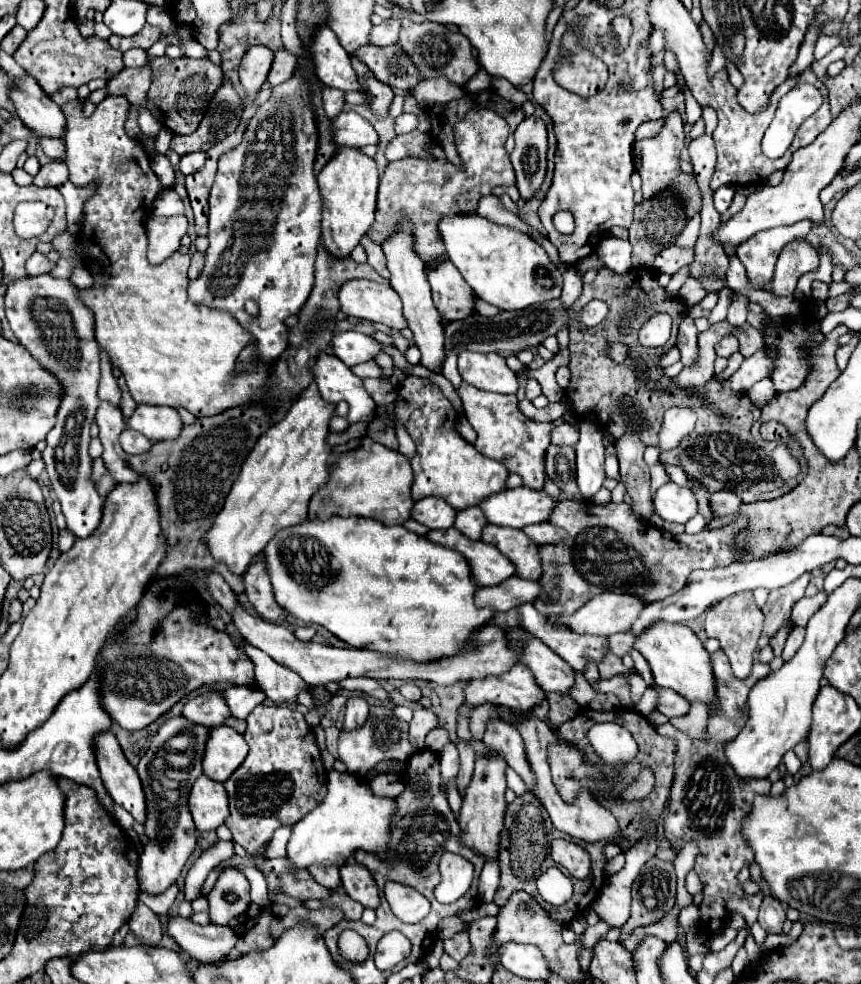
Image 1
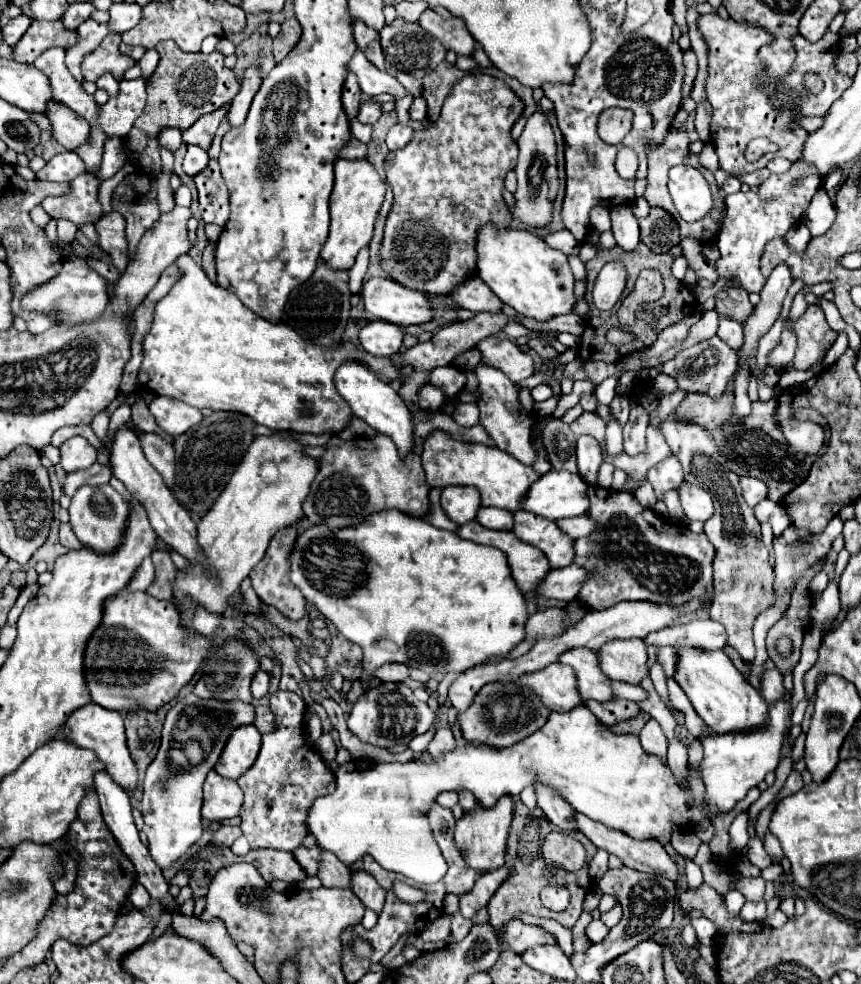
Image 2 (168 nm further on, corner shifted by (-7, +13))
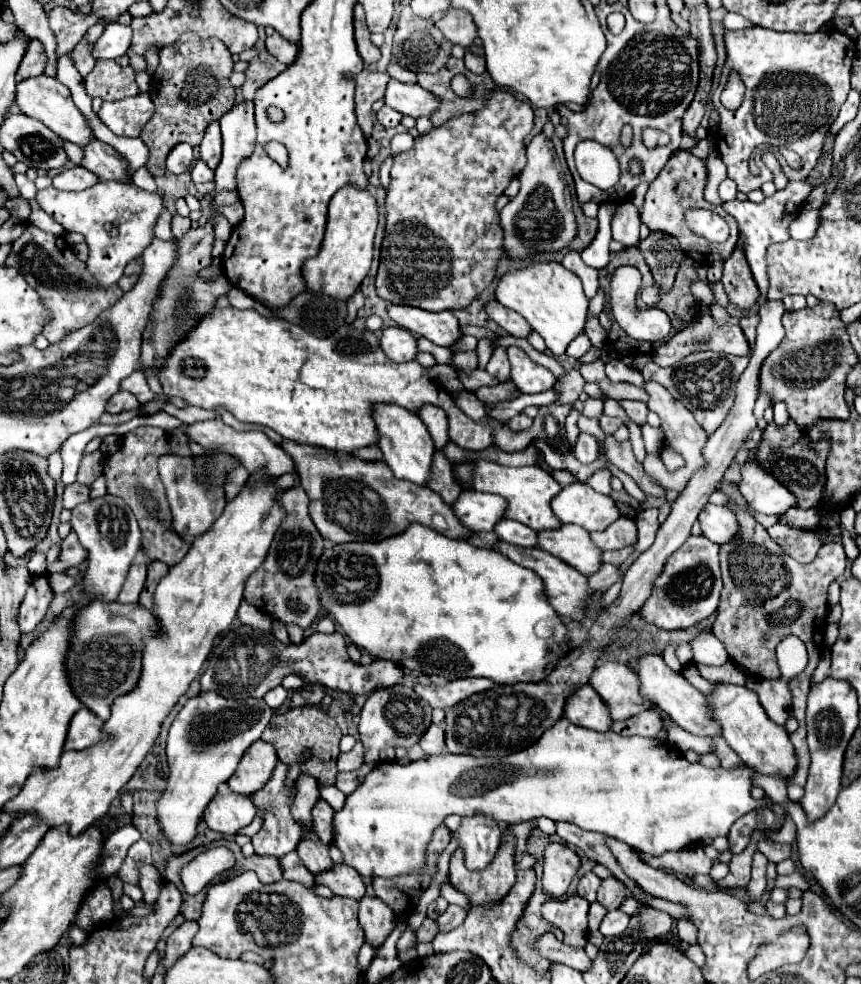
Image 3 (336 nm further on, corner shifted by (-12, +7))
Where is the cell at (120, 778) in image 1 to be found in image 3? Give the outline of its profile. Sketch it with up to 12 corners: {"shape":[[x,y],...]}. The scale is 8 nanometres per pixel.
{"shape":[[86,708],[70,720],[64,750],[82,750],[102,738],[104,722]]}

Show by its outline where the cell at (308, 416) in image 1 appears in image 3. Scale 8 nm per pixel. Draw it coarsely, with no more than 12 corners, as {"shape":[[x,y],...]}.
{"shape":[[250,476],[154,592],[160,636],[106,738],[6,804],[74,836],[108,814],[236,618],[284,516]]}

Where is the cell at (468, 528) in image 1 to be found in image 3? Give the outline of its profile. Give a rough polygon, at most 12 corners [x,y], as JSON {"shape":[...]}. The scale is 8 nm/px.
{"shape":[[504,518],[494,532],[500,540],[536,548],[538,534],[516,520]]}

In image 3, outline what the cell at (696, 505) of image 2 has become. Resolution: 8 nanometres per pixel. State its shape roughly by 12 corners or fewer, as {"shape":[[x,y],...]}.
{"shape":[[706,504],[698,520],[716,544],[730,542],[740,528],[726,506]]}

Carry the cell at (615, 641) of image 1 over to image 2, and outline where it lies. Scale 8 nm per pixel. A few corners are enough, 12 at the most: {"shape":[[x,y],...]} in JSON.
{"shape":[[693,620],[643,638],[649,646],[723,648],[725,628]]}

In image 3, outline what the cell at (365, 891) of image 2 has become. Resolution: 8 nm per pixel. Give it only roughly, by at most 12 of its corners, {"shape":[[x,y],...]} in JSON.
{"shape":[[380,898],[360,900],[358,922],[378,950],[394,930],[396,916]]}

